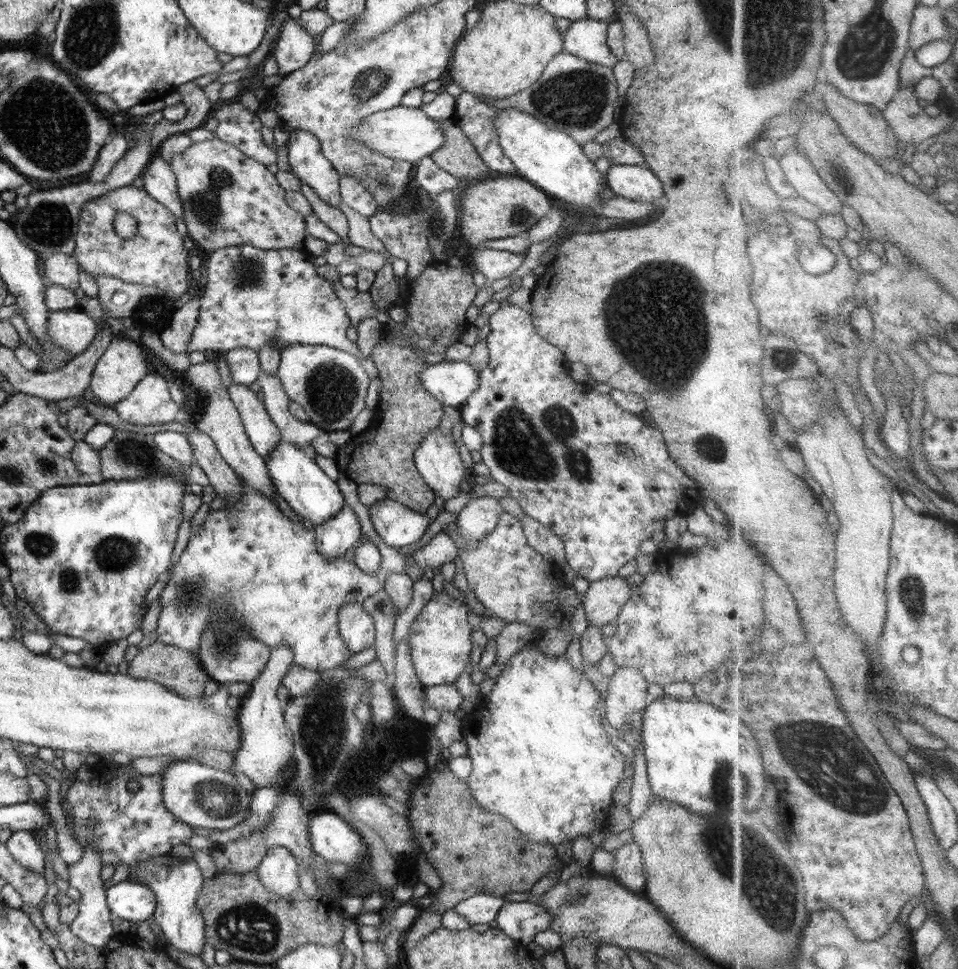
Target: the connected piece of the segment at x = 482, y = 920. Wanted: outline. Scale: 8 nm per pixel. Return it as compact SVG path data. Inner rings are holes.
M476 894L458 903L454 912L462 916L470 924L490 924L496 921L498 912L506 902L505 897L490 896L490 894Z

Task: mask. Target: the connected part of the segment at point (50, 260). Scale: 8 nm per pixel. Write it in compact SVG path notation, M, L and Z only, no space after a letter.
M54 253L44 257L44 274L53 285L58 285L79 292L79 264L73 255Z

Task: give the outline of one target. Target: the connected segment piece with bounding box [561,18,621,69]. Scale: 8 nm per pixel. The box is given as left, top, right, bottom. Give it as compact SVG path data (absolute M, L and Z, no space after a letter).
M590 18L571 21L570 28L561 34L564 51L612 69L621 60L614 57L608 47L608 25L606 21Z

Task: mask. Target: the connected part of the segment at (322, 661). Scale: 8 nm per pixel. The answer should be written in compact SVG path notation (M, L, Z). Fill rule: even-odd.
M340 472L337 485L345 503L356 512L362 535L368 536L380 551L378 572L366 574L344 556L327 559L317 549L314 524L306 519L294 522L263 492L244 486L241 503L206 515L202 528L191 535L180 560L171 568L158 598L161 610L155 630L157 640L194 653L202 631L225 610L262 644L271 649L279 644L289 646L295 665L314 672L342 669L344 660L352 654L339 633L340 607L349 602L362 604L365 598L382 590L387 574L406 573L406 557L413 556L423 570L426 566L434 570L453 562L457 546L448 533L440 532L413 554L400 553L376 534L368 506L359 500L358 484Z

